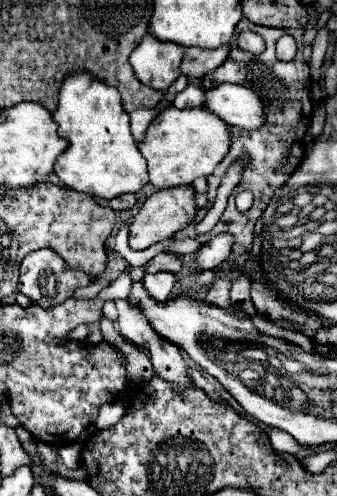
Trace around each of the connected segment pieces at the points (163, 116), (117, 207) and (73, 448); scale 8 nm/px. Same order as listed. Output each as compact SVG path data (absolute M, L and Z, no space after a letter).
M174 105L166 107L150 123L146 139L138 145L142 157L148 161L150 183L158 189L190 185L196 177L212 175L216 165L226 157L228 147L230 129L218 115L212 115L206 107L176 109Z
M126 193L126 195L120 195L120 197L110 199L110 201L102 201L100 199L98 203L100 205L106 205L106 207L110 207L114 211L126 211L126 209L132 209L136 205L136 197L132 193Z
M68 443L64 447L60 447L60 457L64 461L66 467L76 469L80 465L80 443Z

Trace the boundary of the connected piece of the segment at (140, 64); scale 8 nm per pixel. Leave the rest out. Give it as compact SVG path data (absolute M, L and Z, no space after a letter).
M146 33L140 45L130 55L130 65L136 77L152 89L168 89L180 77L180 61L184 47L176 43L160 43Z

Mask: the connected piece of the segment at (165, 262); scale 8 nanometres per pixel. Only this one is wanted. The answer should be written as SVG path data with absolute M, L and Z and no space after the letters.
M160 253L148 261L148 273L158 273L158 271L178 273L180 269L182 269L182 259L180 255L174 253Z

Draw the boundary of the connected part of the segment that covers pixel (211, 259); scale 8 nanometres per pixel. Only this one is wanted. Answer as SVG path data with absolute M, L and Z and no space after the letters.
M220 233L216 235L214 239L210 239L202 251L198 253L196 257L196 267L202 267L202 269L214 269L218 265L222 265L230 255L232 255L232 235L228 233Z

